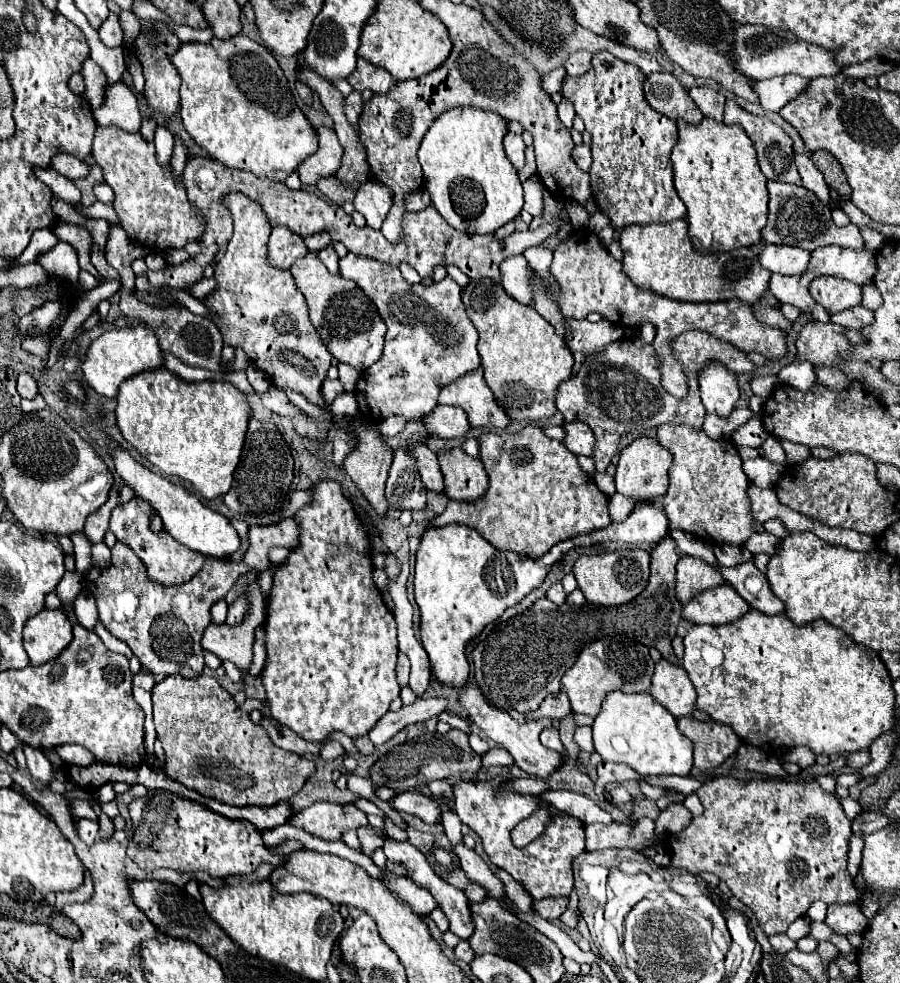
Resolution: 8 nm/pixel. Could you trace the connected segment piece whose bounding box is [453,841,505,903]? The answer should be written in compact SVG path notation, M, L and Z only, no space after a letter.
M457 843L453 847L453 853L459 857L459 863L461 863L461 869L467 873L467 877L479 885L483 885L487 889L487 893L491 897L495 897L499 903L505 901L505 891L503 891L503 883L491 873L491 869L487 867L487 863L473 851L473 849L467 849L461 843Z

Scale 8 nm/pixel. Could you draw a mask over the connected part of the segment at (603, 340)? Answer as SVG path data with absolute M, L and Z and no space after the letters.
M567 319L565 325L569 325L569 337L565 337L565 341L575 355L573 373L577 373L581 369L585 355L593 355L593 353L601 351L607 343L623 337L623 327L613 325L607 319L603 319L599 323L591 323L587 319L583 319L583 321Z

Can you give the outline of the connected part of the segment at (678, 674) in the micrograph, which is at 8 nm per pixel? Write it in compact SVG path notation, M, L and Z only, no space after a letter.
M661 659L655 665L651 695L673 717L687 717L695 711L695 689L683 667Z

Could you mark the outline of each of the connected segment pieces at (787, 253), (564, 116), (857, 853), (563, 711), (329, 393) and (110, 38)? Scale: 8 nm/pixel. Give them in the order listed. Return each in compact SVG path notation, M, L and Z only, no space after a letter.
M765 245L759 253L759 263L771 273L781 275L801 275L809 263L809 251L801 247L785 245Z
M561 97L559 101L559 119L565 126L572 126L573 119L575 117L575 109L573 109L573 103L567 99L567 97Z
M853 835L849 845L849 873L855 877L861 865L861 851L863 851L863 835Z
M561 691L559 695L549 695L541 707L533 713L525 713L527 719L539 719L539 717L551 717L551 719L563 719L565 715L569 715L571 711L571 705L569 705L569 699L567 695Z
M325 379L325 383L323 383L323 399L325 399L327 403L333 403L333 399L335 399L335 397L339 397L343 391L345 391L345 389L343 389L341 381Z
M111 13L105 23L99 29L99 39L107 45L107 47L119 47L123 43L123 29L119 25L119 17L115 13Z

